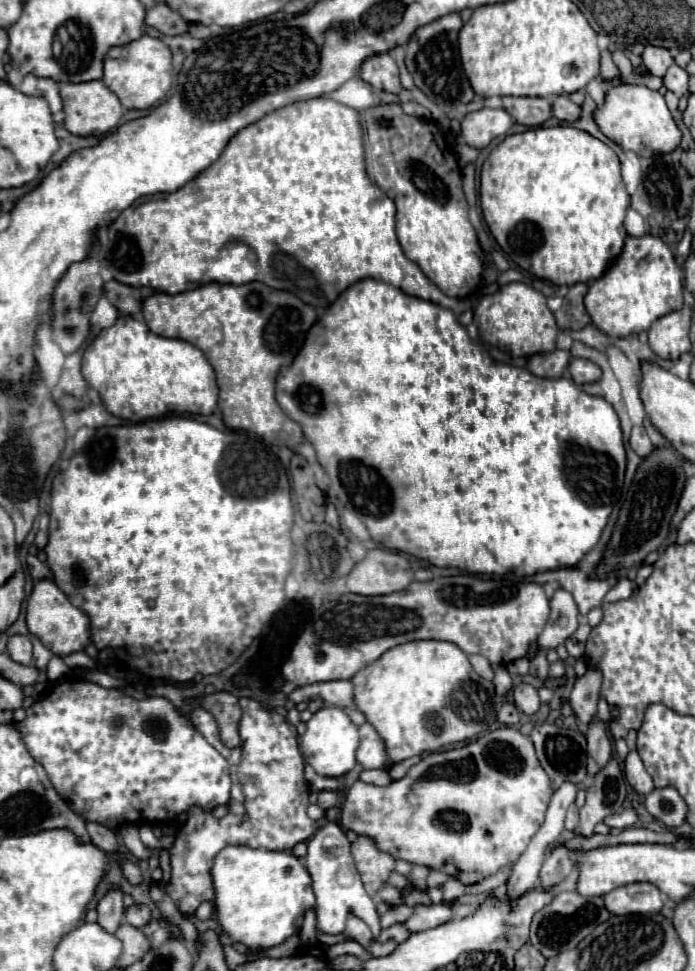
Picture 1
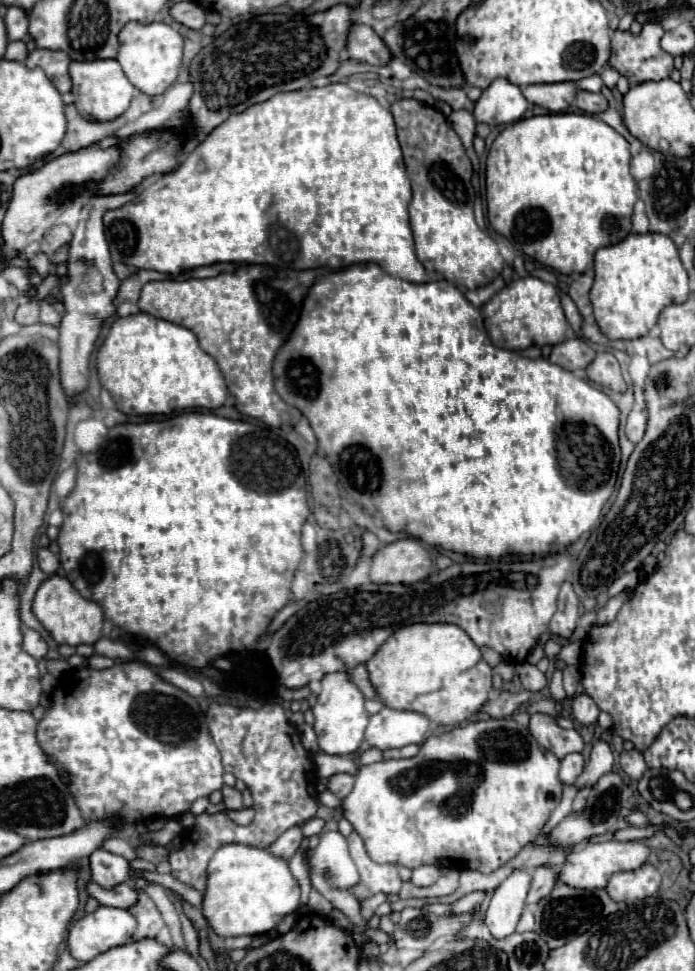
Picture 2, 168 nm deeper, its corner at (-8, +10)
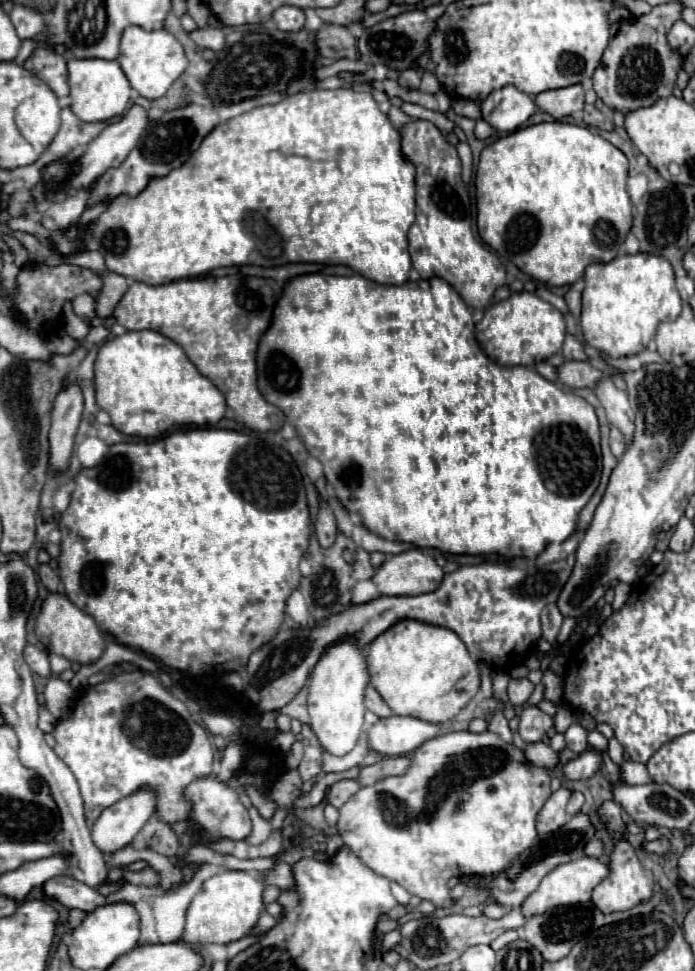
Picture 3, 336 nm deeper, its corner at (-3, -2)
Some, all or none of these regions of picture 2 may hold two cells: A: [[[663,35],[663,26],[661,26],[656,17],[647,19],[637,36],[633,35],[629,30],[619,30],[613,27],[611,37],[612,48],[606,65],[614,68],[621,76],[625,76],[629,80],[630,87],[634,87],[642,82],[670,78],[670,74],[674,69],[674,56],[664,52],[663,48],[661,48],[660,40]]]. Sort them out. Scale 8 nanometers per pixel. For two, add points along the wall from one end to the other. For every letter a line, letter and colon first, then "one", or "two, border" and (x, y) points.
A: one

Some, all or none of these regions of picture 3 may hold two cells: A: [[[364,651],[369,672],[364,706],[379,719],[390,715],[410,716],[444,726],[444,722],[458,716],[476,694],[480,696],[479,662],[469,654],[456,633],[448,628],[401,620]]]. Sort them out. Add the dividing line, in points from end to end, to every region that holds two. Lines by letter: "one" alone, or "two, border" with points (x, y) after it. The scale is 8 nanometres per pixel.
A: two, border (369, 685), (376, 690), (393, 714)

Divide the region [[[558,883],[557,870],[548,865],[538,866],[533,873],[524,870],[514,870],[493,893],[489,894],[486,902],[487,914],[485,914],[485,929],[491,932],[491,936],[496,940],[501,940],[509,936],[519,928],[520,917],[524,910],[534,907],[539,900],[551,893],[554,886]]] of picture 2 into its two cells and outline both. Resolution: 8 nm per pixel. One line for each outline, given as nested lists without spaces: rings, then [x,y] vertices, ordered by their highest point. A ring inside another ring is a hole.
[[[548,865],[538,866],[530,875],[530,892],[527,893],[527,899],[525,899],[527,909],[534,907],[539,900],[551,893],[558,883],[557,870]]]
[[[514,870],[486,902],[485,929],[496,940],[509,936],[519,928],[520,917],[527,910],[525,899],[530,892],[531,875],[528,871]]]

